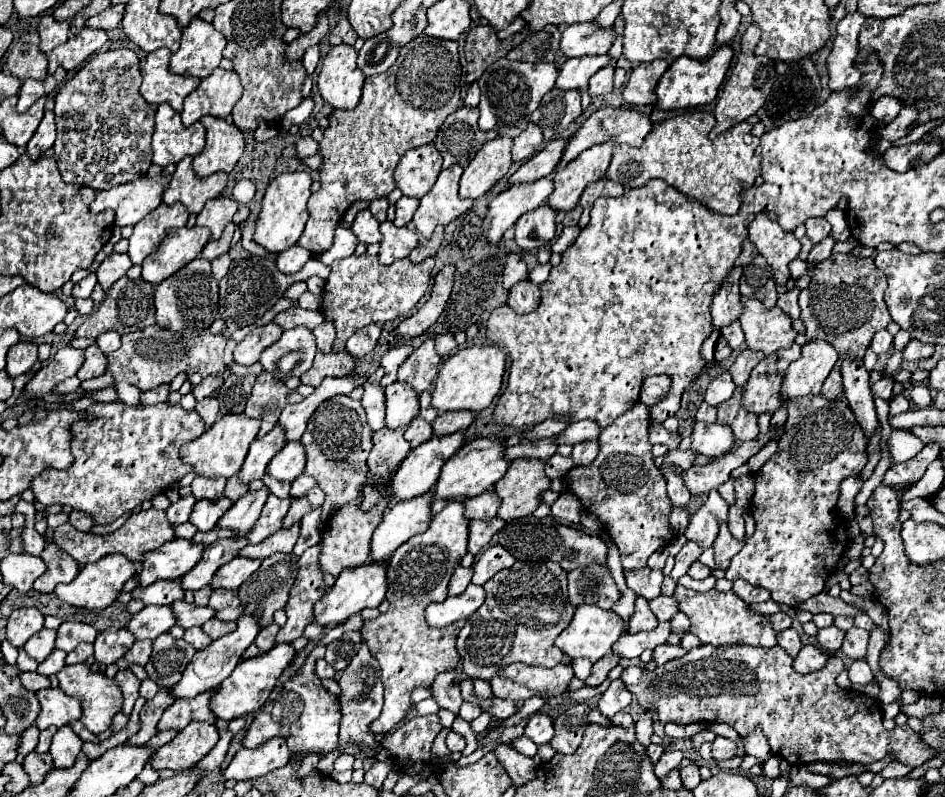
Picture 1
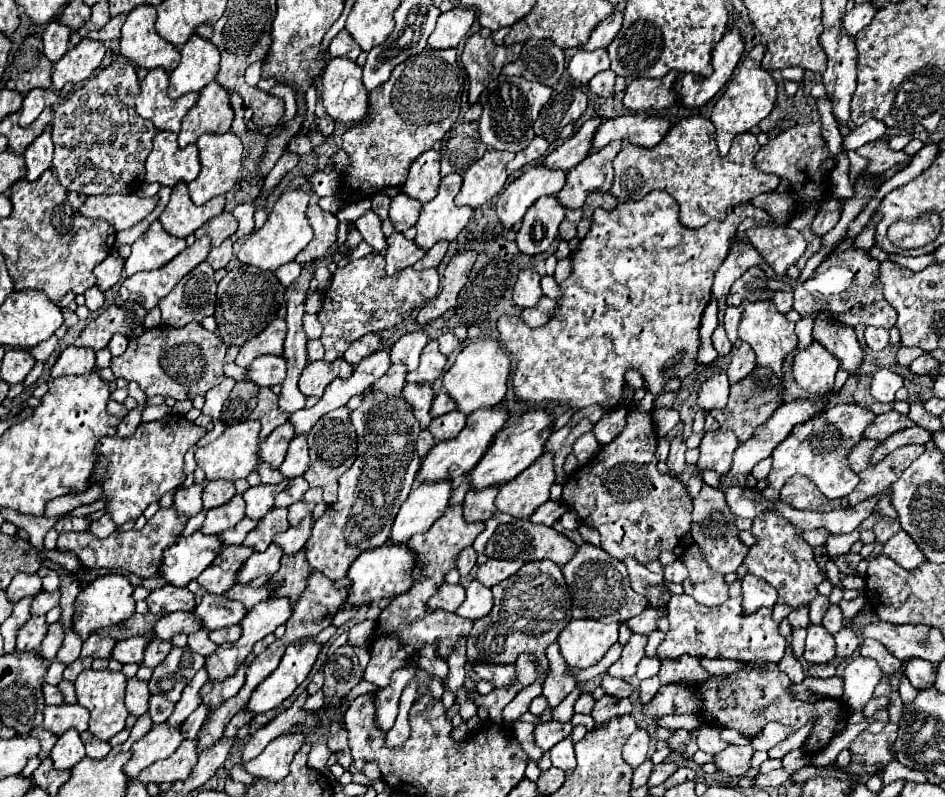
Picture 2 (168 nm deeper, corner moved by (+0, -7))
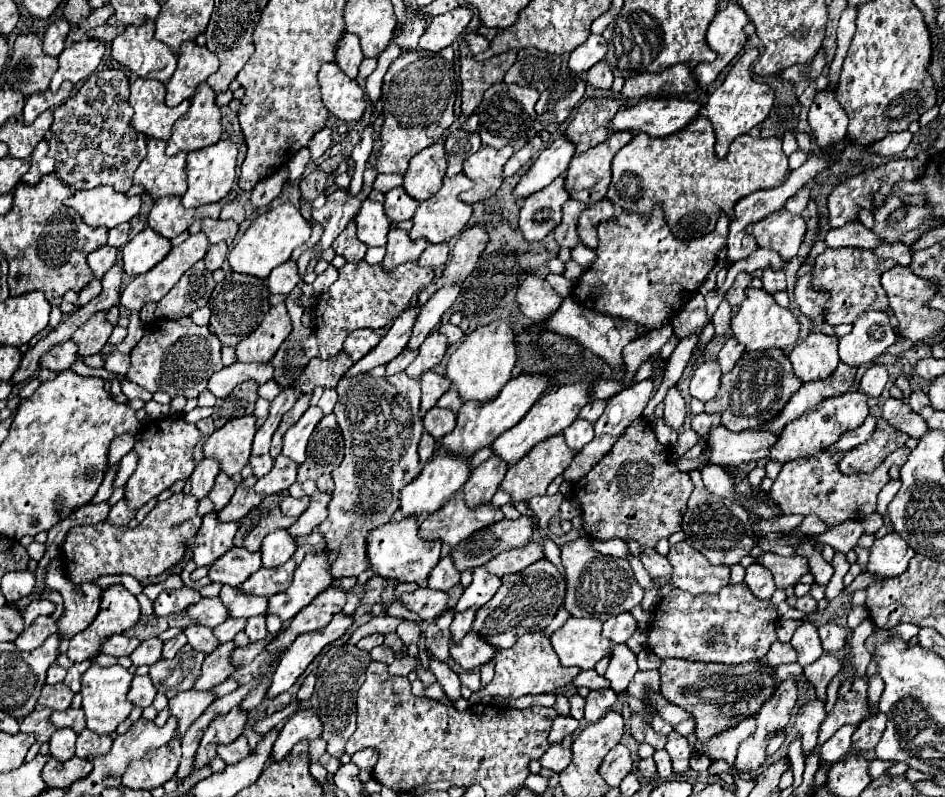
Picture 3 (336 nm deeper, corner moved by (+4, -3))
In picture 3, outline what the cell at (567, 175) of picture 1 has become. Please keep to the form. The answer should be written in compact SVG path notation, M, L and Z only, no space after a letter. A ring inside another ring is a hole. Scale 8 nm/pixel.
M619 131L609 135L597 147L573 157L565 173L565 189L571 199L577 199L585 205L593 205L595 201L603 199L611 183L611 161L615 153L631 139L633 133Z

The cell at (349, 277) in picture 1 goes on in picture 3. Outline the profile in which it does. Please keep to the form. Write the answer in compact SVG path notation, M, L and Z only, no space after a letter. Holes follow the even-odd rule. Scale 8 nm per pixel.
M367 261L345 263L339 269L339 279L317 297L313 309L313 325L319 341L319 357L329 359L337 355L349 333L357 329L381 329L397 319L411 303L413 295L425 289L433 281L435 273L431 267L417 263L403 263L391 271L385 271L379 263L369 265Z

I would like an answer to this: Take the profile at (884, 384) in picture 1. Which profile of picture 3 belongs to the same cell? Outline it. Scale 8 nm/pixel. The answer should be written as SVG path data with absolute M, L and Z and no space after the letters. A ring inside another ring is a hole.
M871 365L863 375L859 387L867 397L881 397L881 391L887 381L889 381L887 369L883 365Z

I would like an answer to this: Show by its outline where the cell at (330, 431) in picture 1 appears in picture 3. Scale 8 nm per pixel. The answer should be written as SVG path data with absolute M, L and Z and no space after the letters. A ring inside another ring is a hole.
M325 415L323 421L313 431L307 445L307 461L299 465L297 481L313 479L317 487L325 493L333 491L331 471L343 461L343 437L335 415Z

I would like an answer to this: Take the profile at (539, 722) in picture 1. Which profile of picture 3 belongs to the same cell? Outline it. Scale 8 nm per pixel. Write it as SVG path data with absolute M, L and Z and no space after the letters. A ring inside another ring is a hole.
M557 715L557 717L553 719L551 731L549 731L549 743L555 743L555 741L559 743L559 741L563 741L563 737L575 733L577 727L579 727L579 723L577 723L571 715L567 715L567 717Z

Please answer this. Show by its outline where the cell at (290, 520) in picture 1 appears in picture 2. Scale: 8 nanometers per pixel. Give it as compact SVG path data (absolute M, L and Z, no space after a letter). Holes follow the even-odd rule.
M297 501L297 503L293 503L293 505L289 507L289 523L291 523L291 525L297 525L297 523L305 517L305 513L313 511L313 507L315 507L315 505L311 505L311 503L307 503L307 501Z

